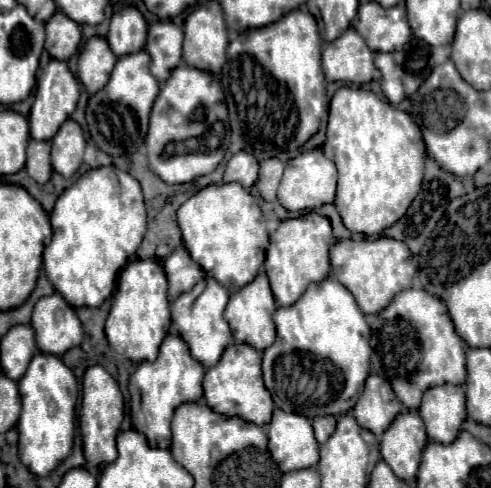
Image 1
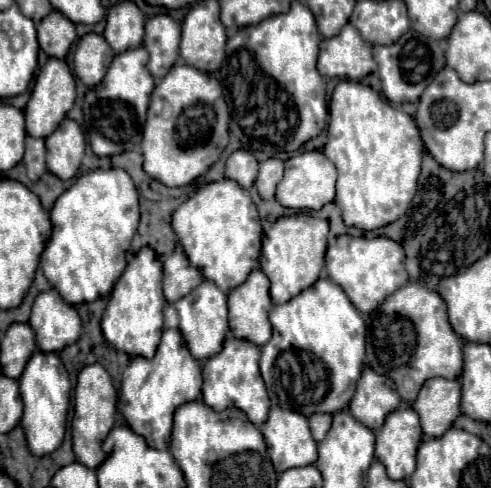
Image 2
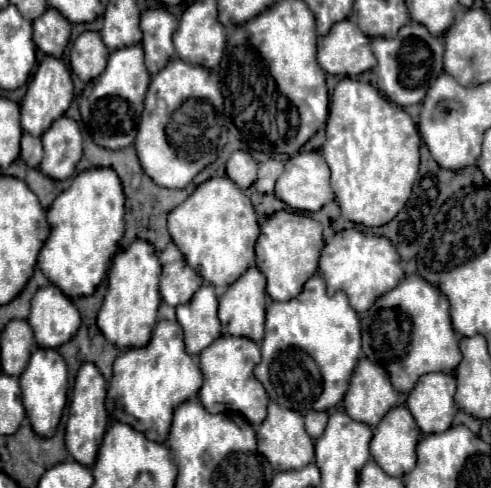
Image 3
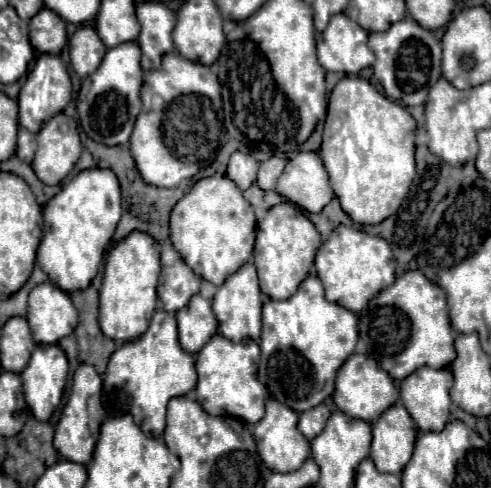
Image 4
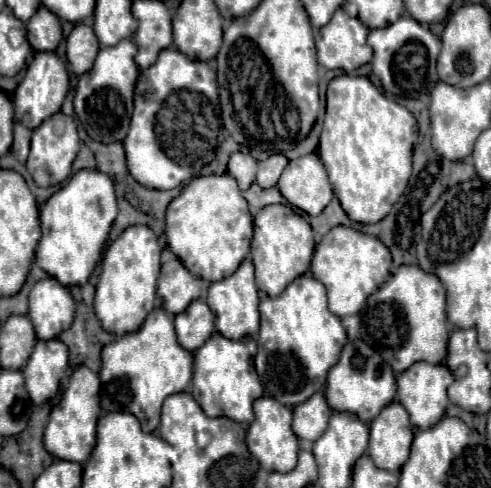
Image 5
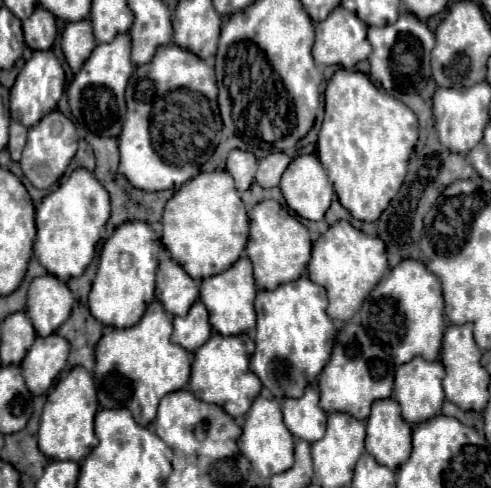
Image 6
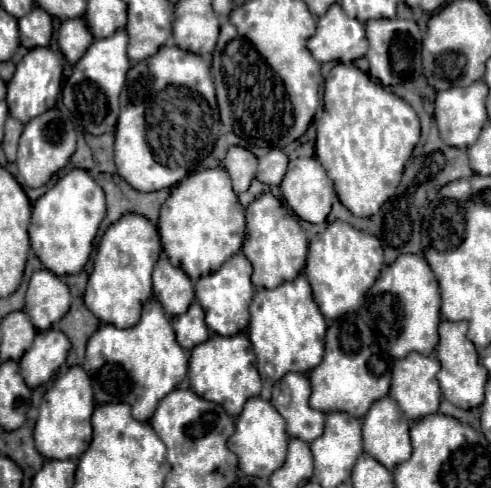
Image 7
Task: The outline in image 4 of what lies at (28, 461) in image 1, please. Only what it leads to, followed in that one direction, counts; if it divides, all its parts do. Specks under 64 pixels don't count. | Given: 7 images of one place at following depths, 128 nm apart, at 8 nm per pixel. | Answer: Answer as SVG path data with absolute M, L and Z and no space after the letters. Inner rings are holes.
M38 344L28 366L20 374L20 378L24 380L24 396L28 400L28 408L32 410L36 420L46 422L52 416L52 412L58 408L62 400L66 376L68 376L68 360L62 348L58 344Z

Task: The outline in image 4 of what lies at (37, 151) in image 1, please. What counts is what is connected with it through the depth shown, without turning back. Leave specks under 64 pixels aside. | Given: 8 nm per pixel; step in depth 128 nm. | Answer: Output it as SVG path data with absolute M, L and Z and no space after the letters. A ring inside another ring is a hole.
M20 128L18 130L18 150L16 150L16 156L20 160L24 160L26 164L30 164L34 152L36 152L36 134L28 132L26 128Z

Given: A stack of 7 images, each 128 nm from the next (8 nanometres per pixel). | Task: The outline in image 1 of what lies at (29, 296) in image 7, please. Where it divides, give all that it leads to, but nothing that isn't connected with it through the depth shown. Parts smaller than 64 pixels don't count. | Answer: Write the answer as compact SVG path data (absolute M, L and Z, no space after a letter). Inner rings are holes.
M60 294L40 298L34 306L32 328L36 324L36 346L54 356L62 356L66 350L80 346L84 338L82 324L72 306Z

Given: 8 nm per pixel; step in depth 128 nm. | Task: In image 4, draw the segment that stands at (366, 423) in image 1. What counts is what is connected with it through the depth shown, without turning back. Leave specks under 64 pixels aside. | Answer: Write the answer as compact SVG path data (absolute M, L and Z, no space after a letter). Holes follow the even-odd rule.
M354 354L340 368L338 378L336 378L336 392L332 398L338 410L342 410L350 418L358 418L368 424L374 424L380 418L380 414L398 400L398 388L392 376L386 370L378 368L378 362L372 356Z

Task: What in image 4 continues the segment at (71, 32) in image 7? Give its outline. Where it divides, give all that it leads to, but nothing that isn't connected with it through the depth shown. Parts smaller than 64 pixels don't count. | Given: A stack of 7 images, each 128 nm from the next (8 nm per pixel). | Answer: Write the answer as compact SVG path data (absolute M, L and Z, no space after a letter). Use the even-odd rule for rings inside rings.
M84 26L74 32L70 40L70 62L80 78L90 76L100 66L104 52L106 46L102 46L102 40L98 38L94 28Z

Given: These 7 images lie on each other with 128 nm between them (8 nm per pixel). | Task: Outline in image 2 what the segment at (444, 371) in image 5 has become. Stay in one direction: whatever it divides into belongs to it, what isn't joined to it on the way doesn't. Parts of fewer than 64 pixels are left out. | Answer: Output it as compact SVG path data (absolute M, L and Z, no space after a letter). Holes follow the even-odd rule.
M430 378L424 382L412 408L420 416L422 430L428 438L442 436L460 412L460 380Z

